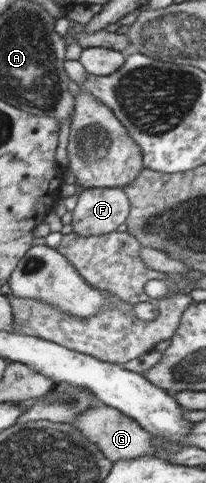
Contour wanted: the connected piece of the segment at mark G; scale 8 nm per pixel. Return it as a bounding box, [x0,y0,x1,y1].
[68,404,157,464]

